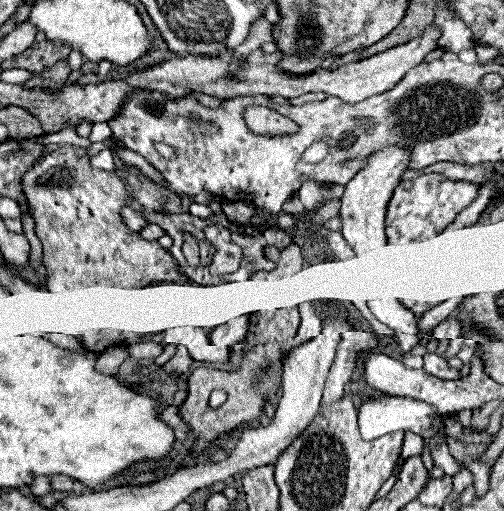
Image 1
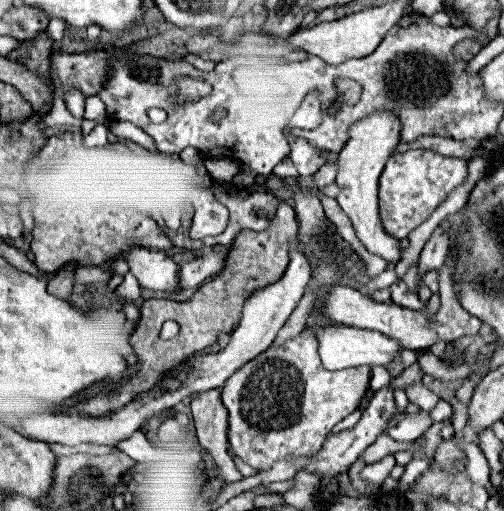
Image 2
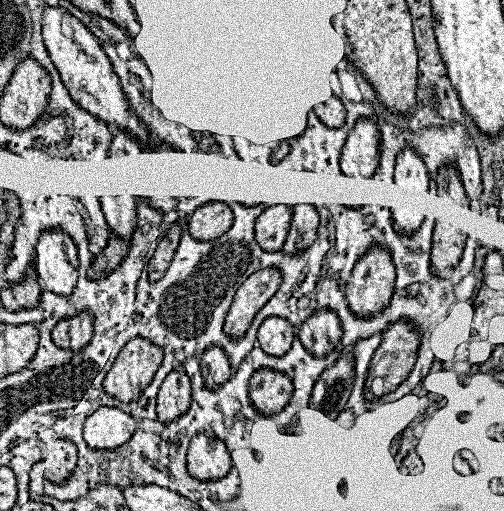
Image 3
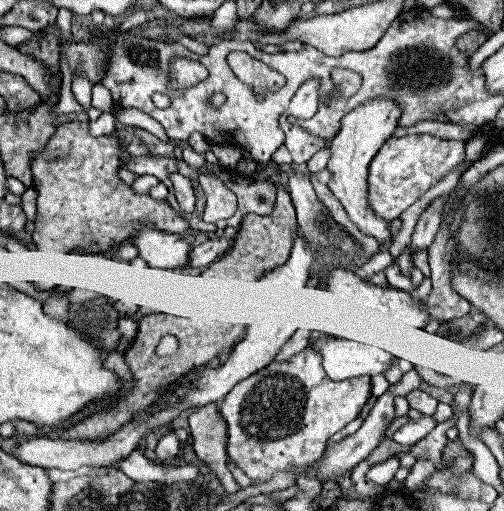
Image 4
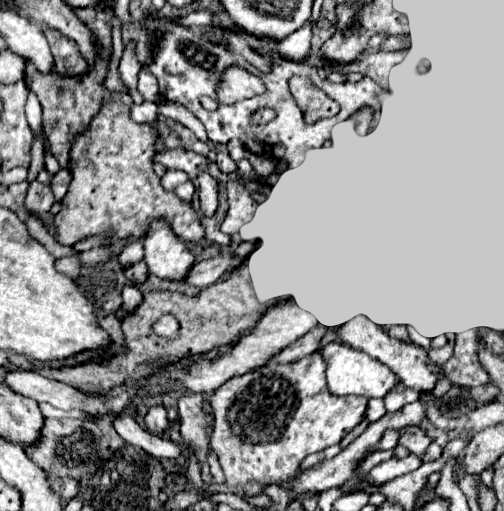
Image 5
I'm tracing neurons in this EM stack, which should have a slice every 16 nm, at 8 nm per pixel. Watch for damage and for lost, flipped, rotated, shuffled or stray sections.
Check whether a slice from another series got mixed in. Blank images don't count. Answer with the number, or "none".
3

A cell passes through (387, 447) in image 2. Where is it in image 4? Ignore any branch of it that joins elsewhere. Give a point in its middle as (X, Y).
(389, 448)

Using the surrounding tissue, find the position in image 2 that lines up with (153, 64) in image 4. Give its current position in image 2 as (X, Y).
(154, 79)

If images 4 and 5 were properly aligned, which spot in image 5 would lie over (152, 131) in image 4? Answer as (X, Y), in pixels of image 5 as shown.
(192, 128)

